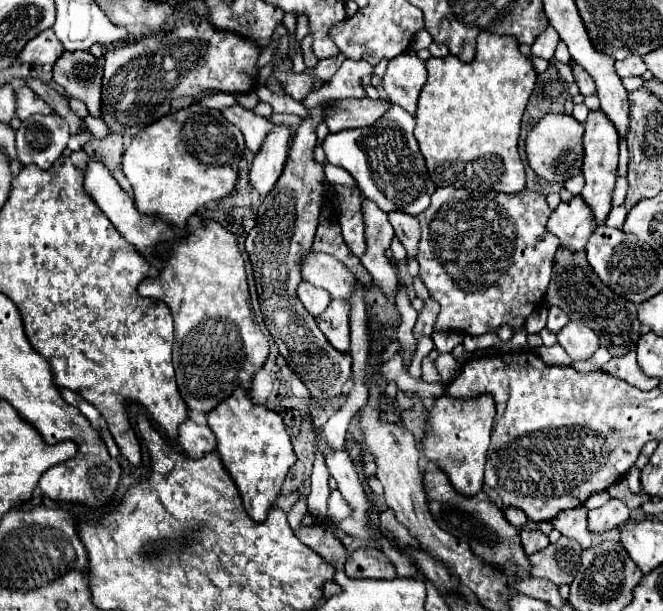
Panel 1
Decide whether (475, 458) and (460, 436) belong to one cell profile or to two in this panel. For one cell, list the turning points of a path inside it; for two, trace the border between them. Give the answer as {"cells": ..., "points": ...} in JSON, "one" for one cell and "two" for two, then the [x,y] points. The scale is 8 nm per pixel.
{"cells":"one","points":[[480,439]]}

